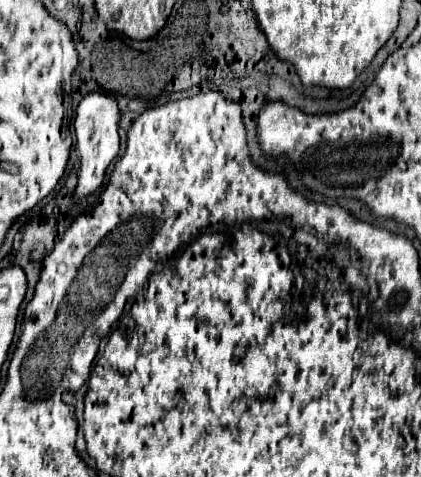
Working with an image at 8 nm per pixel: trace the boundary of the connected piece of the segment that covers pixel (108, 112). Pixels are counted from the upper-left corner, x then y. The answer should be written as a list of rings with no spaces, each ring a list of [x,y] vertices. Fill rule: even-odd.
[[[103,92],[87,94],[75,116],[75,132],[77,132],[77,150],[81,154],[81,170],[79,170],[79,186],[75,192],[75,200],[89,196],[103,184],[105,170],[109,164],[119,156],[119,134],[117,134],[117,122],[119,122],[119,106],[113,96]]]

